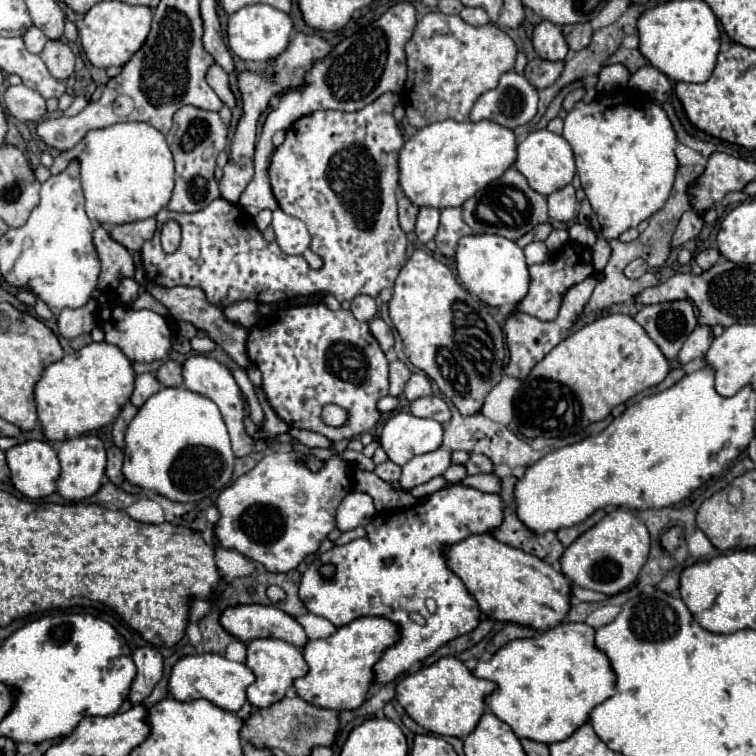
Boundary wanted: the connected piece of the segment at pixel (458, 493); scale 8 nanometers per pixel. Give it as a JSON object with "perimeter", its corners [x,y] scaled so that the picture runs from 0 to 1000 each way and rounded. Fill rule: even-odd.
{"perimeter":[[[607,640],[583,646],[581,651],[570,653],[567,661],[552,664],[549,669],[554,669],[554,672],[544,669],[538,675],[501,677],[485,693],[485,709],[483,712],[464,714],[456,722],[440,722],[435,730],[419,735],[419,741],[401,759],[398,775],[396,775],[396,788],[403,799],[403,804],[411,812],[435,820],[446,831],[451,831],[451,828],[456,828],[456,825],[478,817],[478,815],[512,817],[528,831],[528,847],[520,854],[515,854],[507,862],[507,868],[501,870],[501,876],[493,881],[493,902],[501,902],[501,905],[520,902],[522,897],[528,897],[530,892],[541,889],[554,876],[560,876],[565,868],[570,868],[581,854],[591,852],[594,847],[599,847],[610,839],[620,839],[634,825],[636,807],[634,807],[628,791],[612,775],[612,770],[591,751],[589,738],[583,733],[583,720],[586,722],[602,720],[602,717],[615,714],[623,706],[642,706],[649,698],[663,693],[663,680],[665,680],[665,664],[663,664],[660,653],[639,653],[634,648],[615,646],[615,643],[607,643]],[[430,743],[438,743],[446,751],[440,770],[427,770],[422,757],[419,757],[422,749],[430,746]],[[565,791],[573,791],[578,796],[578,807],[573,812],[562,802]],[[544,810],[560,812],[565,825],[552,828],[541,815]]]}

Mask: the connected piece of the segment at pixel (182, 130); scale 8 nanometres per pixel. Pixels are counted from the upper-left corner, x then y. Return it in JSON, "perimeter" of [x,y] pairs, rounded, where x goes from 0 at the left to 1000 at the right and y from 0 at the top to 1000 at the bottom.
{"perimeter":[[[239,140],[229,153],[229,172],[221,177],[221,190],[231,209],[231,251],[221,275],[229,280],[261,280],[276,272],[284,262],[292,262],[282,233],[284,209],[300,193],[300,167],[292,153],[279,146]]]}

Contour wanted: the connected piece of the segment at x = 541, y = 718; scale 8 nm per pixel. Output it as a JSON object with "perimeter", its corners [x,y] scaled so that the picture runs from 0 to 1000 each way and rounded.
{"perimeter":[[[745,823],[708,844],[687,844],[660,857],[649,873],[634,873],[626,892],[657,905],[657,913],[642,923],[644,937],[668,958],[676,960],[684,976],[700,976],[718,984],[731,984],[753,976],[769,958],[776,955],[779,942],[813,918],[813,892],[803,868],[784,852],[787,833],[776,825]]]}

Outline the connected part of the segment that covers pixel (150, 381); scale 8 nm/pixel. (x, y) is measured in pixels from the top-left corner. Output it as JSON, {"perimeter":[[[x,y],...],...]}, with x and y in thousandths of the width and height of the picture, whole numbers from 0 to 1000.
{"perimeter":[[[184,495],[179,500],[179,516],[173,521],[173,534],[176,537],[189,537],[189,532],[202,524],[205,519],[213,516],[213,508],[208,505],[208,500],[202,495]]]}

